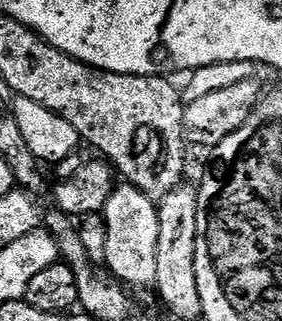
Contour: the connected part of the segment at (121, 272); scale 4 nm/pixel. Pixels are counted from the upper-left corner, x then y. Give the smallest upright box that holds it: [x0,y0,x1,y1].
[102,183,158,286]

